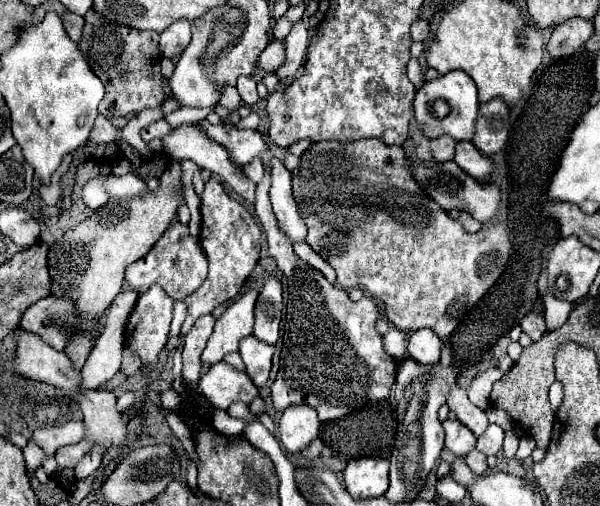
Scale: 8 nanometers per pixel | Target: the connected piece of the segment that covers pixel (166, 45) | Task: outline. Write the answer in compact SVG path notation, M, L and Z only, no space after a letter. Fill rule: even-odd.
M178 19L164 33L160 33L160 51L168 59L176 59L188 47L190 41L190 21Z

